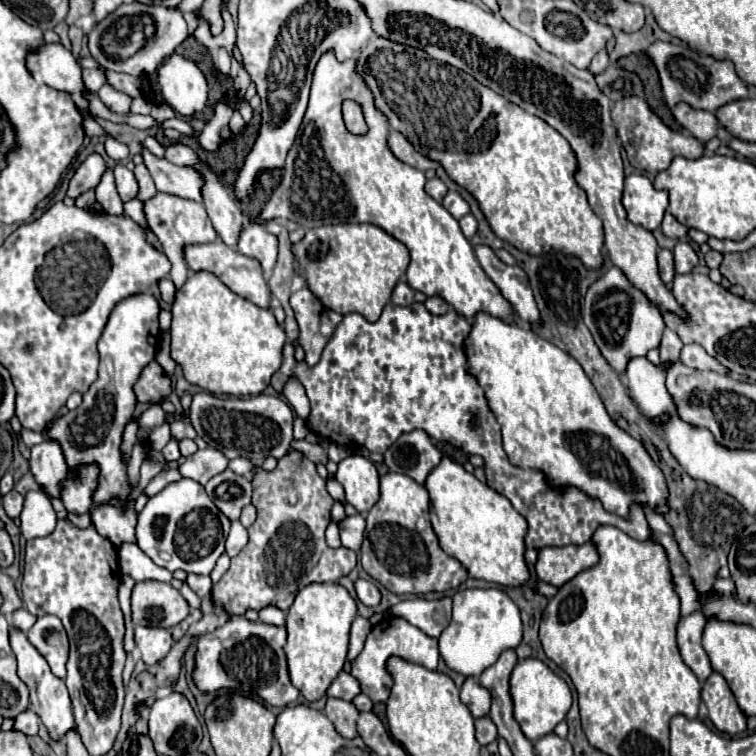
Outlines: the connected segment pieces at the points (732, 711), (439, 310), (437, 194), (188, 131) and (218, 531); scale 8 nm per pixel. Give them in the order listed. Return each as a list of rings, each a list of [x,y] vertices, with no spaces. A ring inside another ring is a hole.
[[[713,673],[701,689],[701,699],[709,709],[709,719],[713,725],[723,731],[723,733],[743,733],[747,729],[747,719],[745,713],[739,709],[727,681],[719,675]]]
[[[429,297],[429,299],[425,301],[425,307],[427,307],[427,311],[433,313],[433,315],[443,315],[443,313],[449,309],[449,303],[447,303],[445,299],[441,299],[441,297]]]
[[[429,179],[427,181],[427,185],[425,185],[425,191],[437,201],[437,203],[441,203],[443,201],[443,197],[445,197],[445,193],[447,193],[447,187],[445,187],[445,183],[441,181],[441,179]]]
[[[177,117],[165,121],[163,127],[175,127],[175,129],[177,129],[181,135],[185,135],[185,137],[197,137],[197,133],[193,131],[193,127],[191,127],[187,121],[181,121],[181,119],[177,119]]]
[[[181,479],[151,497],[139,513],[137,545],[155,565],[165,567],[171,573],[183,569],[185,573],[209,575],[215,561],[225,551],[227,533],[229,519],[213,505],[205,487],[193,479]]]

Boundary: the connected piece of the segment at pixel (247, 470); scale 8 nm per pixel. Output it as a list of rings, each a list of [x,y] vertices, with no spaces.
[[[233,459],[229,461],[229,469],[233,469],[237,475],[243,475],[247,479],[253,477],[253,463],[249,459]]]

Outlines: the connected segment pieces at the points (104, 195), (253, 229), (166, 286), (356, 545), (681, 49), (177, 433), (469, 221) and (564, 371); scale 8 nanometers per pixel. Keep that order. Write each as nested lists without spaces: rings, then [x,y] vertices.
[[[107,167],[107,171],[101,177],[101,183],[95,189],[97,193],[97,203],[105,209],[111,211],[111,215],[121,215],[123,213],[123,201],[115,189],[115,179],[113,179],[113,169]]]
[[[251,223],[241,233],[237,249],[247,257],[257,259],[263,271],[271,271],[277,261],[277,245],[279,243],[273,233],[269,233],[261,223]]]
[[[165,277],[165,279],[159,281],[159,291],[161,291],[161,301],[167,303],[167,305],[171,305],[173,297],[175,297],[175,285],[173,285],[173,281],[169,277]]]
[[[353,515],[353,517],[347,517],[339,523],[339,529],[341,529],[341,541],[343,541],[343,547],[351,549],[351,551],[359,551],[361,549],[361,541],[363,541],[363,531],[365,531],[365,519],[363,515]]]
[[[655,41],[647,49],[647,55],[653,59],[653,63],[659,71],[663,95],[665,95],[665,101],[669,107],[675,107],[677,103],[685,101],[691,107],[699,107],[705,111],[717,111],[725,103],[749,97],[747,83],[743,83],[737,77],[731,61],[717,61],[717,59],[711,59],[709,55],[701,55],[685,45],[673,45],[673,43],[665,43],[665,41]]]
[[[167,413],[165,417],[167,417],[169,425],[173,427],[173,429],[171,429],[171,433],[173,433],[173,437],[175,437],[175,439],[183,439],[183,437],[191,437],[191,439],[195,439],[195,431],[193,431],[189,425],[181,425],[181,423],[171,421],[171,415],[169,415],[169,413]]]
[[[469,213],[467,217],[463,217],[461,221],[459,221],[459,225],[461,225],[461,231],[463,231],[463,235],[467,237],[467,239],[471,239],[473,235],[475,235],[475,231],[477,231],[477,219]]]
[[[477,313],[471,321],[471,331],[463,341],[467,355],[467,371],[475,377],[479,387],[485,391],[489,409],[501,425],[503,447],[517,467],[539,469],[547,475],[547,481],[555,487],[575,485],[587,495],[595,495],[607,511],[627,515],[631,503],[647,503],[657,513],[667,511],[667,483],[663,471],[651,463],[651,457],[631,435],[619,431],[607,415],[595,387],[587,379],[583,367],[575,363],[565,351],[559,351],[553,343],[543,339],[531,329],[523,329],[515,323],[505,323],[489,313]]]

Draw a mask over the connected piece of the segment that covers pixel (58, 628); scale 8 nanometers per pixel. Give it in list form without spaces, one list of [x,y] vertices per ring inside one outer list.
[[[43,615],[29,629],[29,641],[45,657],[51,667],[51,673],[59,679],[65,679],[65,663],[69,657],[69,639],[61,625],[61,619],[55,615]]]

